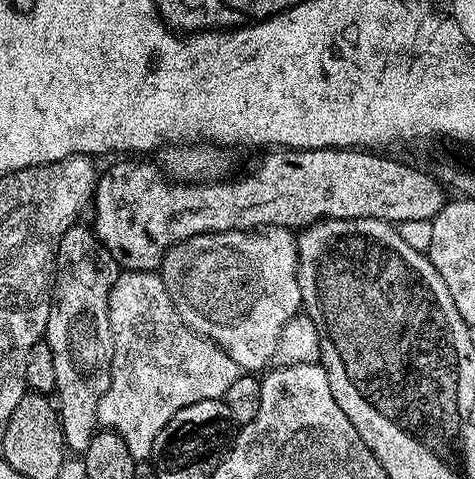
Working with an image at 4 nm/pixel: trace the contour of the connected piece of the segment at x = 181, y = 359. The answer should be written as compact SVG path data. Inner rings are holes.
M133 269L123 271L114 278L109 295L109 327L113 331L113 363L109 391L97 407L99 425L104 430L121 435L129 455L136 463L143 463L151 456L151 448L161 435L161 427L189 403L201 403L205 399L226 398L229 387L241 376L241 370L220 345L214 345L207 337L193 330L181 319L162 276L155 271Z

